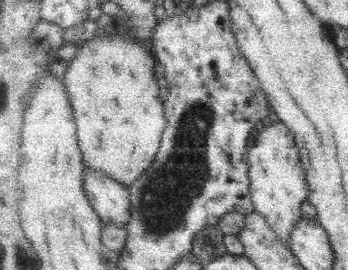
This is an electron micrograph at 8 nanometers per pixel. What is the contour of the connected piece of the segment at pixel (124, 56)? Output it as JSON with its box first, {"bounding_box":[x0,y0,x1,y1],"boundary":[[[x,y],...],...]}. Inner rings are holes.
{"bounding_box":[62,30,167,186],"boundary":[[[121,30],[115,35],[90,37],[88,40],[83,41],[78,45],[79,49],[76,51],[74,58],[67,63],[66,72],[62,78],[64,79],[63,83],[66,84],[72,108],[74,108],[75,111],[75,121],[78,129],[80,148],[84,155],[83,159],[88,167],[103,172],[111,179],[117,180],[126,186],[130,186],[144,171],[147,171],[148,168],[152,166],[152,163],[155,162],[161,147],[163,134],[166,131],[167,117],[165,106],[162,104],[160,96],[158,96],[158,94],[160,94],[160,86],[158,86],[158,82],[156,82],[156,78],[154,78],[154,68],[156,68],[157,60],[154,60],[153,50],[146,50],[146,52],[144,52],[145,46],[142,46],[142,42],[138,42],[136,38],[127,36],[125,31]]]}

